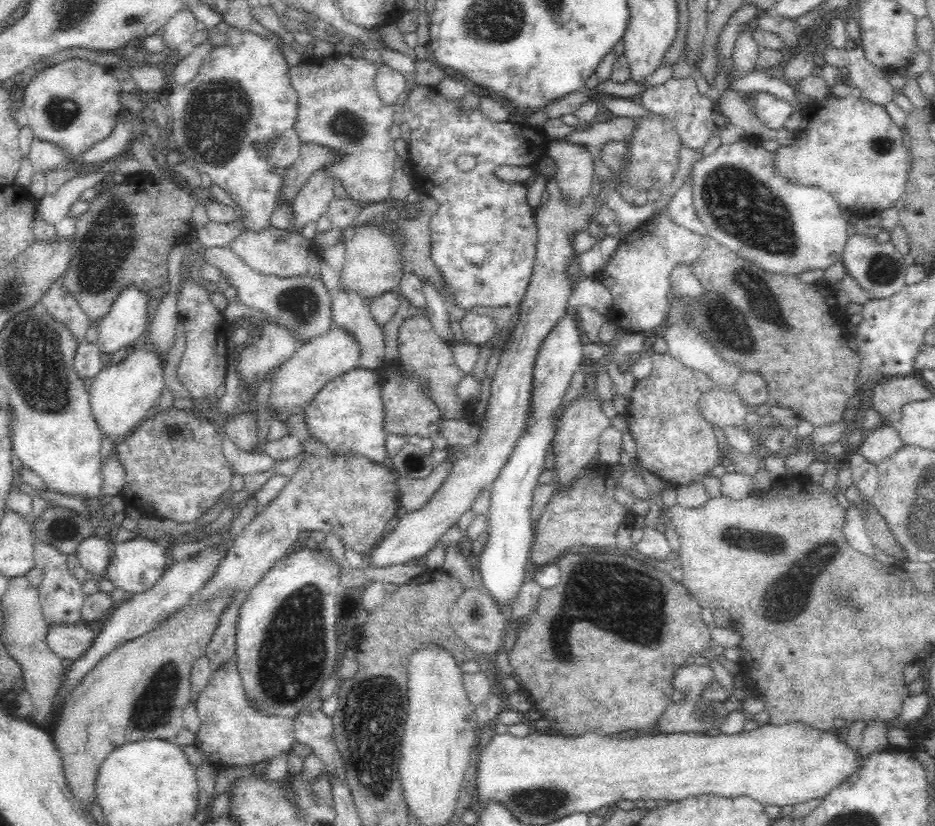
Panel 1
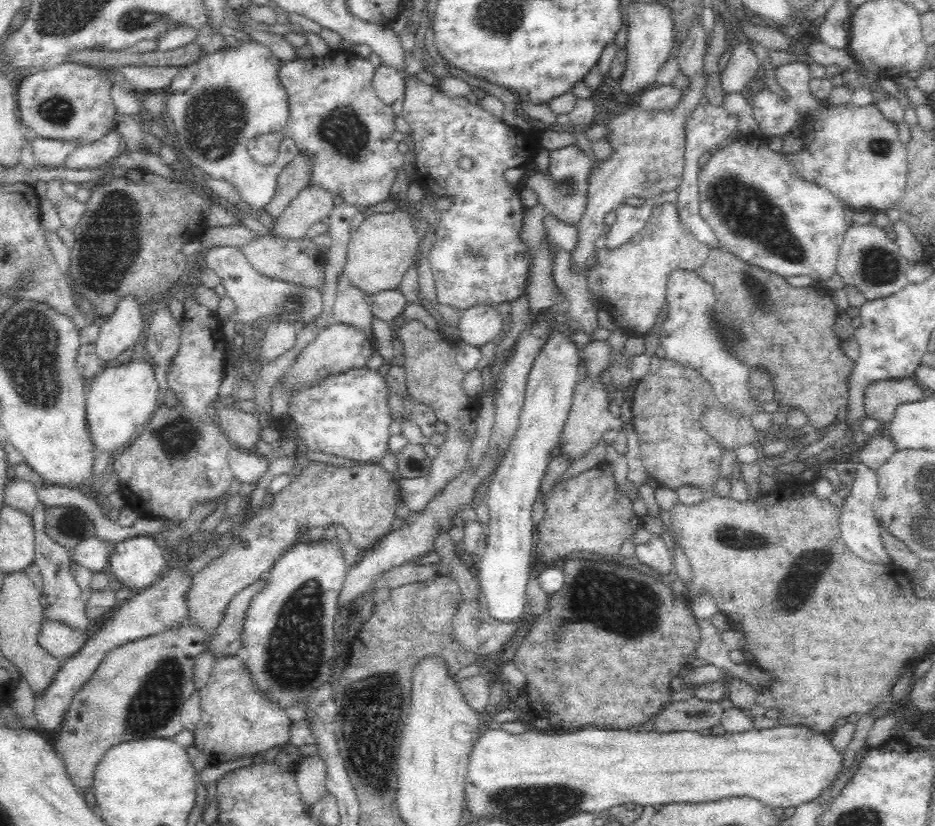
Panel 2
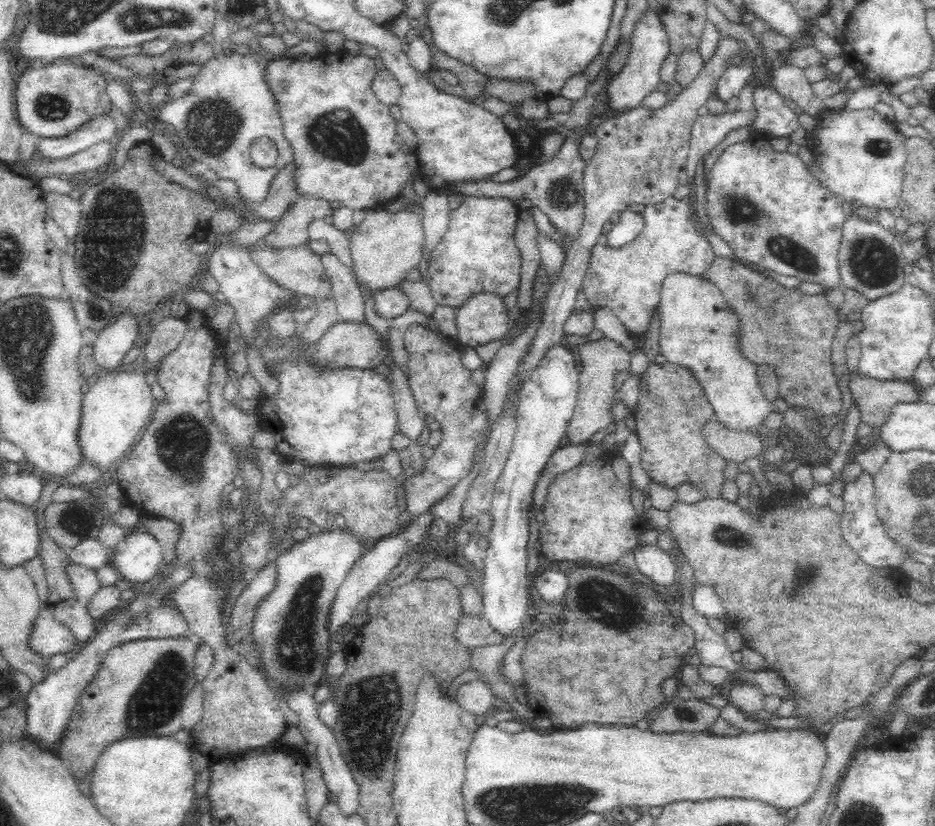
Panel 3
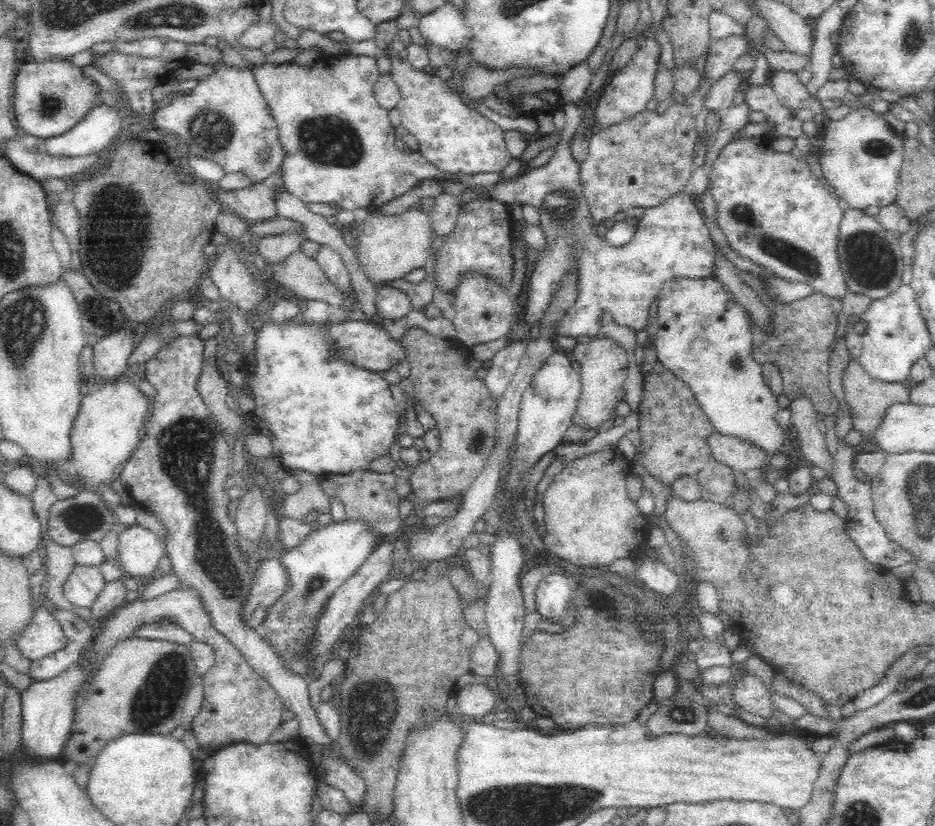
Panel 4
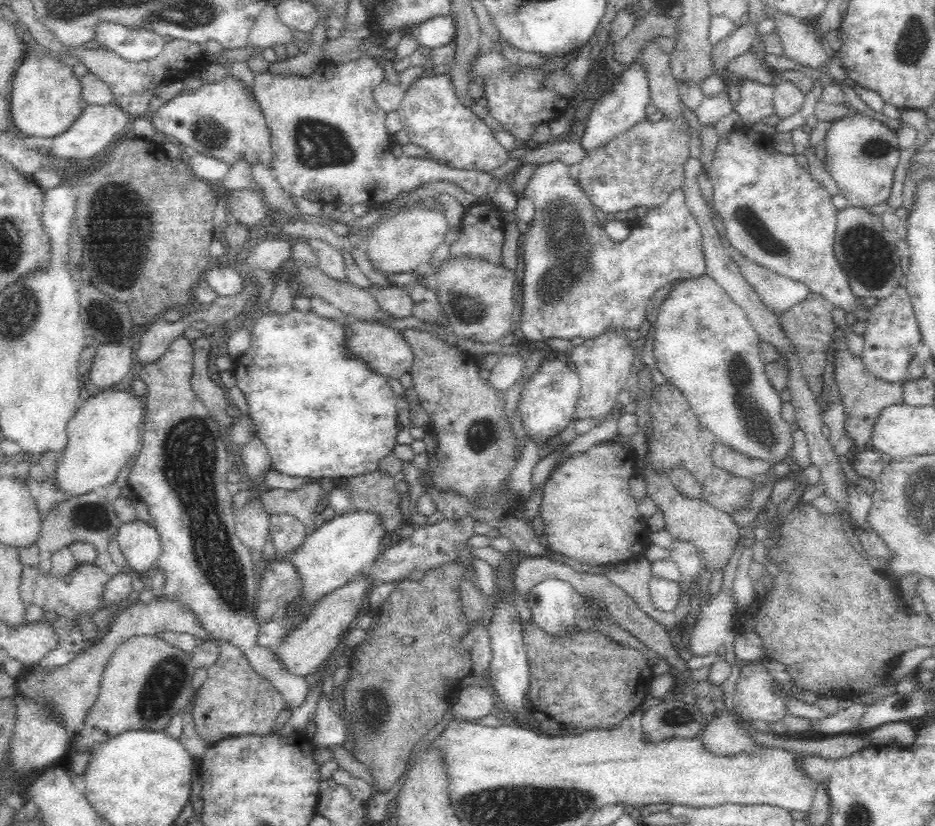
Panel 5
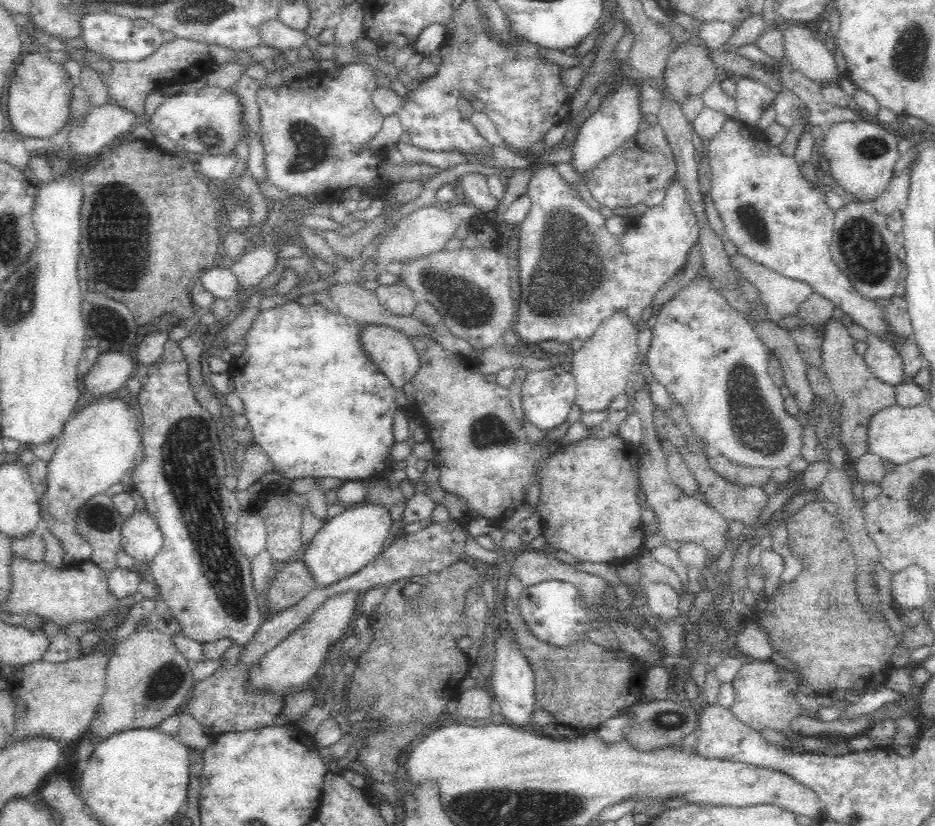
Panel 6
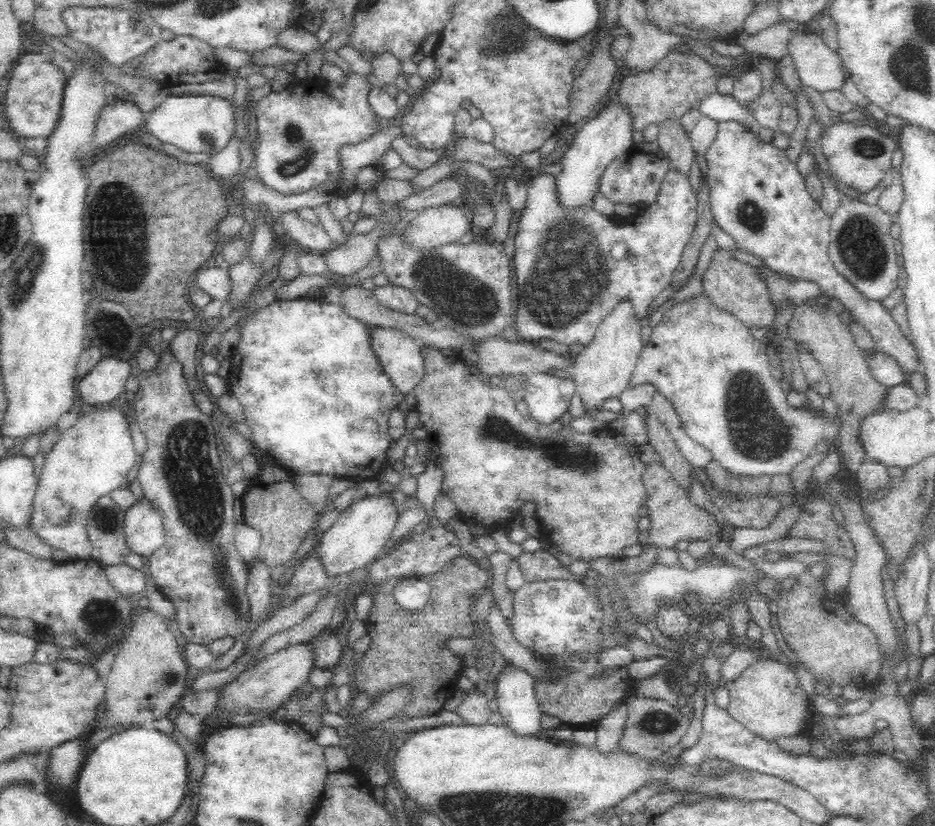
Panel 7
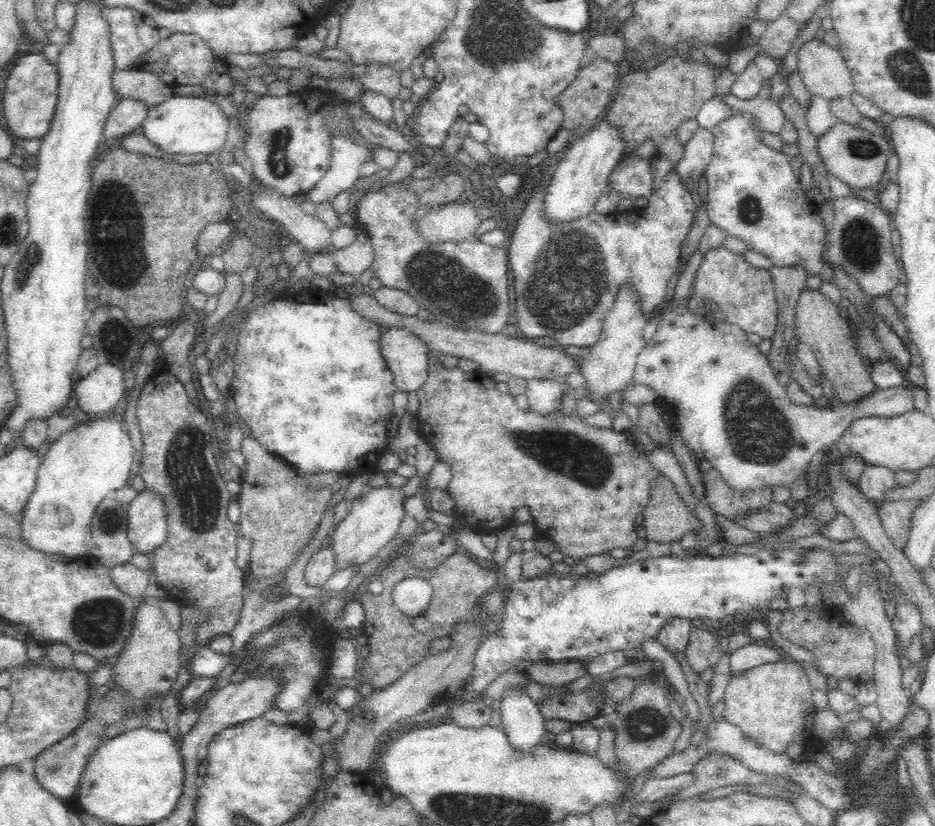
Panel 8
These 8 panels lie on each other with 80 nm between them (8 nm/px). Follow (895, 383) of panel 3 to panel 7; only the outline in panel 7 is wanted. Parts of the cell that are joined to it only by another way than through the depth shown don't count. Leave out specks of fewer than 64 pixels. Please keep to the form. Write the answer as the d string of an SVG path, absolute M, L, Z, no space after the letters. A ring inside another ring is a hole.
M811 300L804 302L802 306L794 308L787 324L787 332L796 342L808 344L810 352L827 376L831 385L831 396L837 405L839 428L836 437L841 444L843 468L856 473L866 457L864 443L860 439L862 422L870 414L884 409L888 402L889 388L873 378L865 359L866 355L854 343L848 323L842 321L832 309L820 309L819 306L811 304Z

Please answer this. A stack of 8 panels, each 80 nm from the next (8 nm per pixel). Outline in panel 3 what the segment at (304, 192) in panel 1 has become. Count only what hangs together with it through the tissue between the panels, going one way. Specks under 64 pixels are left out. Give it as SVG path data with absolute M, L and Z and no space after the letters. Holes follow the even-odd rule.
M298 195L291 207L275 221L262 242L275 248L300 246L309 241L308 224L314 218L329 219L335 205L314 195Z

